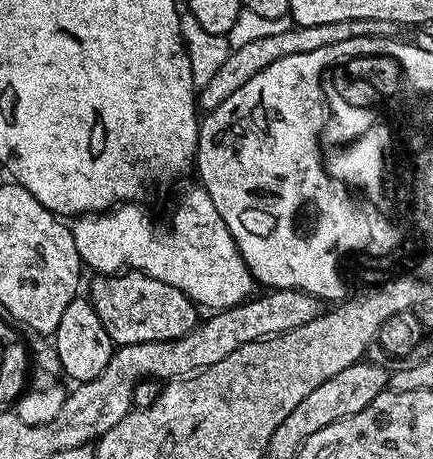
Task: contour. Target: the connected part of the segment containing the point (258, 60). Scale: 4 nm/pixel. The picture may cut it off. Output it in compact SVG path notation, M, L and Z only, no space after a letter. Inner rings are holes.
M357 18L356 20L332 20L332 24L316 24L315 26L300 26L294 24L286 32L274 36L261 37L251 41L241 48L230 51L228 60L224 60L222 67L212 75L212 80L204 84L196 94L196 102L203 111L209 112L220 108L228 96L244 88L256 72L264 72L268 64L276 64L276 60L284 60L284 56L297 56L299 52L316 52L316 48L328 48L328 44L341 44L344 40L357 38L397 38L401 39L404 27L392 20L372 20L371 18Z

